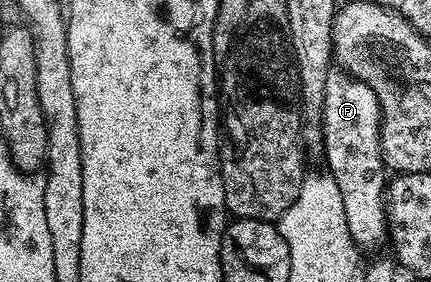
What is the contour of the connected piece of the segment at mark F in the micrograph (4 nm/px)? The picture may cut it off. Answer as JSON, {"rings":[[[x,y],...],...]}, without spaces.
{"rings":[[[330,71],[327,85],[323,87],[323,111],[321,112],[321,144],[324,168],[335,179],[339,195],[343,195],[343,213],[347,215],[347,229],[355,239],[358,250],[375,249],[387,237],[385,215],[385,191],[387,188],[387,166],[381,157],[381,108],[379,99],[367,83],[351,77],[344,71]]]}

